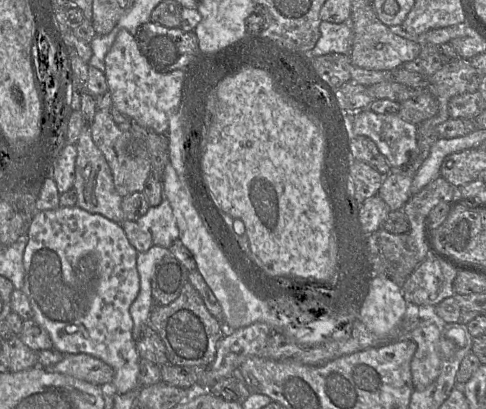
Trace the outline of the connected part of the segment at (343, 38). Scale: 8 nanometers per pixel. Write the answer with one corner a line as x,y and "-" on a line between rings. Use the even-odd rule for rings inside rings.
321,21
320,38
312,50
305,53
309,57
317,57
328,53
349,54
352,44
352,28
350,22
332,23

